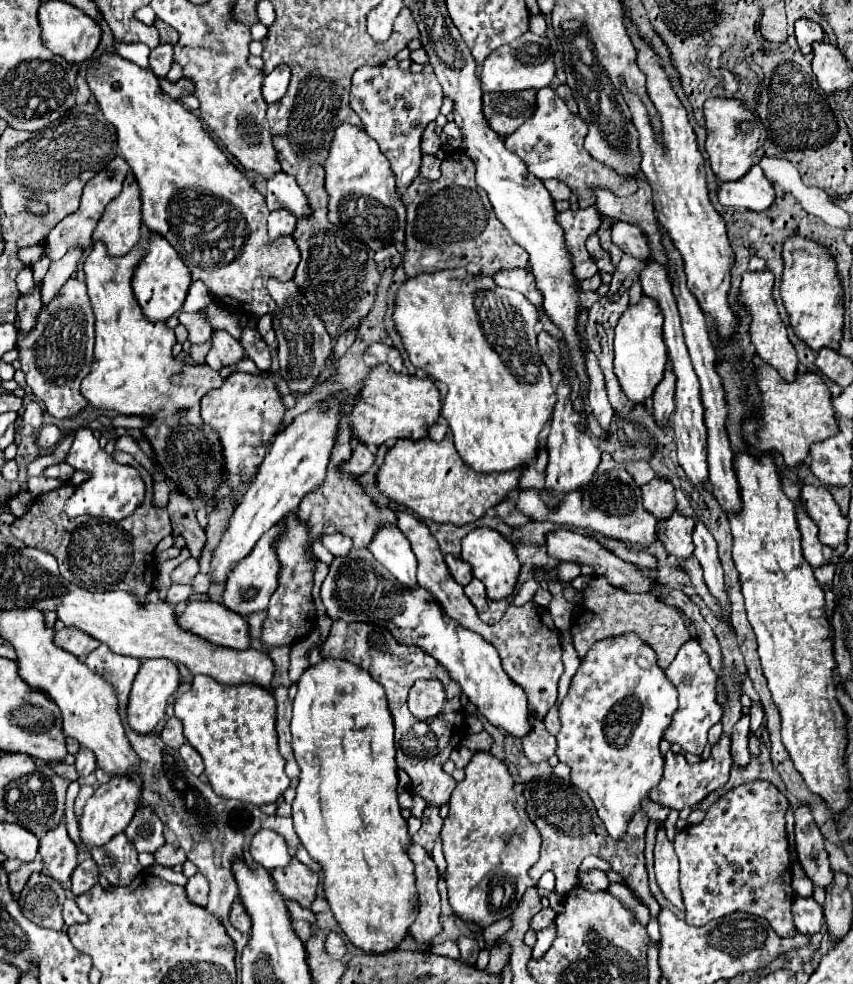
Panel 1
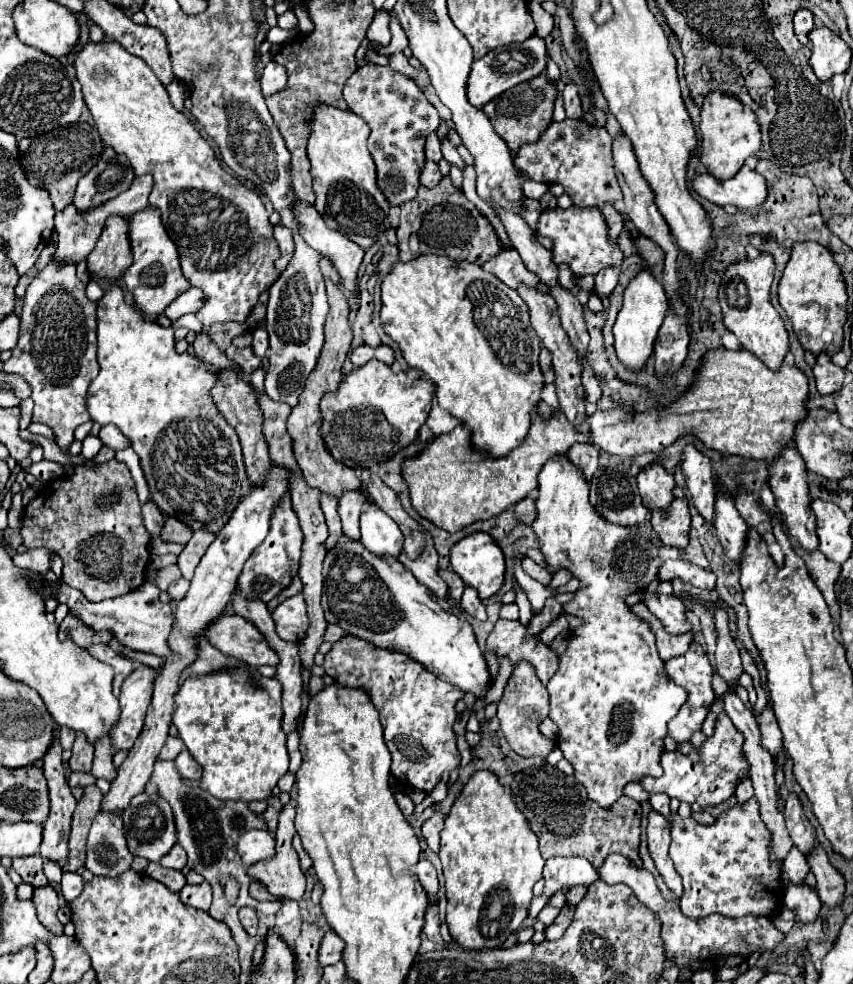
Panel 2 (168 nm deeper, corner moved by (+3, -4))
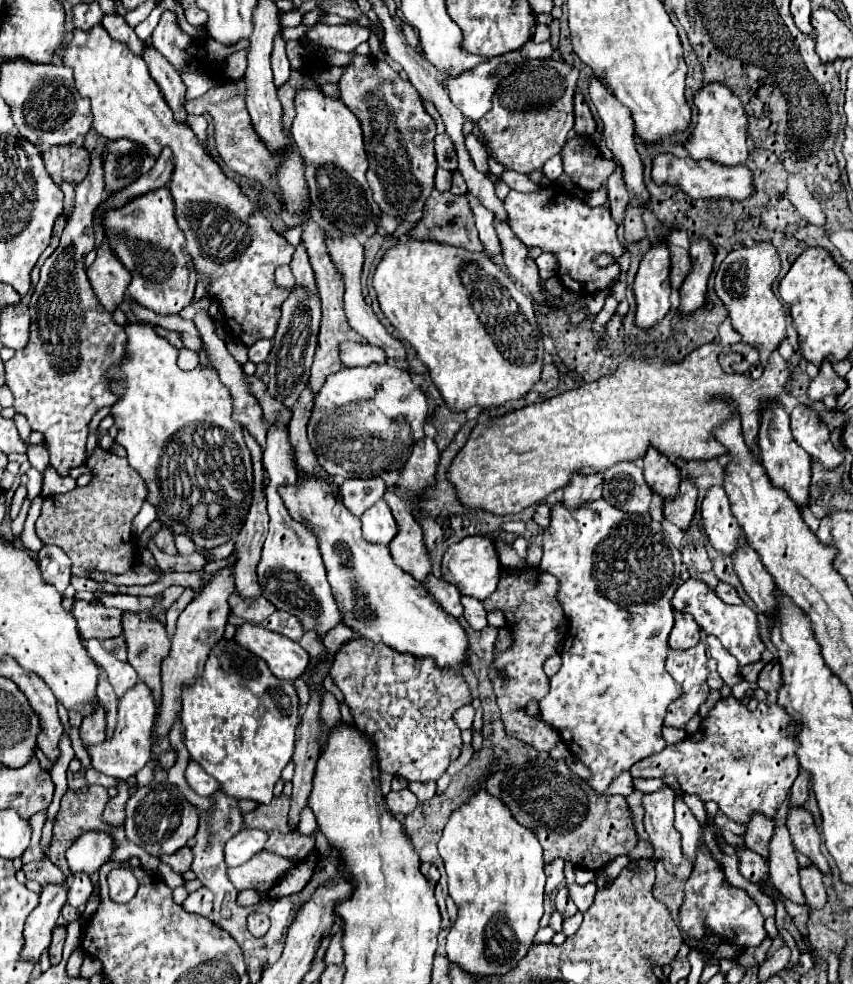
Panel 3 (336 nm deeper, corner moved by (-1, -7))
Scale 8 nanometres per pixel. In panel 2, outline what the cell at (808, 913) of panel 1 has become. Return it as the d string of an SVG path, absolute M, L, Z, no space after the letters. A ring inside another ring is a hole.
M806 882L802 884L790 884L784 892L784 904L796 914L802 922L814 922L820 914L822 902L814 888L810 888Z

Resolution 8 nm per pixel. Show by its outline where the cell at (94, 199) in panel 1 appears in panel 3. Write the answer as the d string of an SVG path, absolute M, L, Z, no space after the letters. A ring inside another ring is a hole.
M116 139L108 141L104 149L104 185L108 193L118 193L136 181L142 173L150 171L154 161L148 159L140 145L132 145L132 141Z

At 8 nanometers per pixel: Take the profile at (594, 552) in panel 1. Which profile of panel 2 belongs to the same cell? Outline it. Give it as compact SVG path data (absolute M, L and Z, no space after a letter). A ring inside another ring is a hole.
M644 592L644 604L648 610L662 622L664 630L670 634L686 634L692 630L692 624L686 620L686 606L676 596Z

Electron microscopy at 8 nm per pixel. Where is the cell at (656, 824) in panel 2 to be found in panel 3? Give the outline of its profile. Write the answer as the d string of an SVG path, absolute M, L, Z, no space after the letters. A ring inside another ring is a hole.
M660 789L644 795L642 805L646 809L644 827L654 847L654 857L664 859L672 865L682 863L680 835L674 829L674 793L672 789Z

